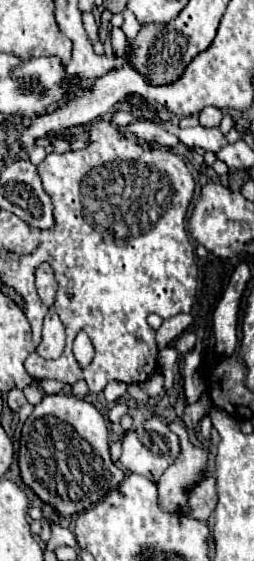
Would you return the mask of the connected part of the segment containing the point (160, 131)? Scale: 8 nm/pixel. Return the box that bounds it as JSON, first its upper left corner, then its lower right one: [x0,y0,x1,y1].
[128,121,180,147]

